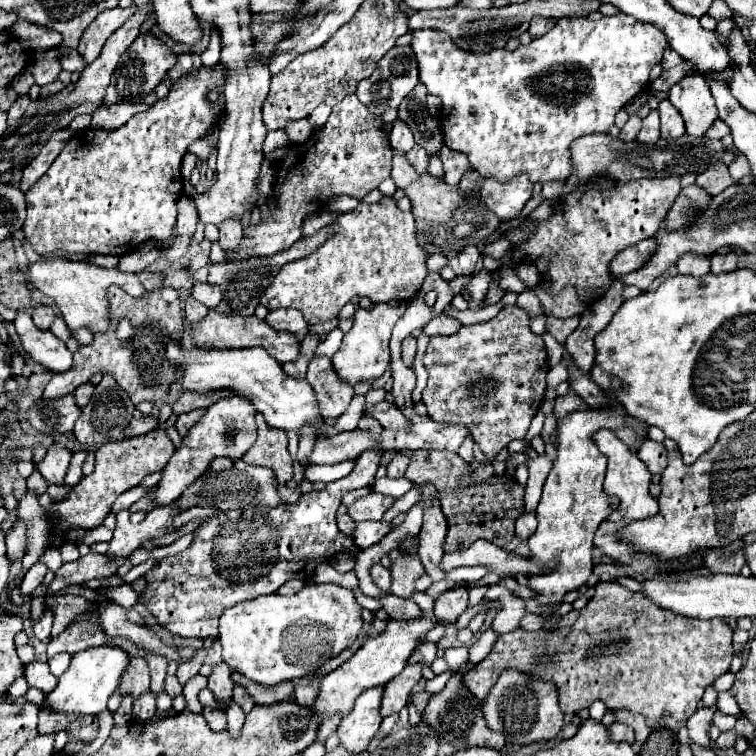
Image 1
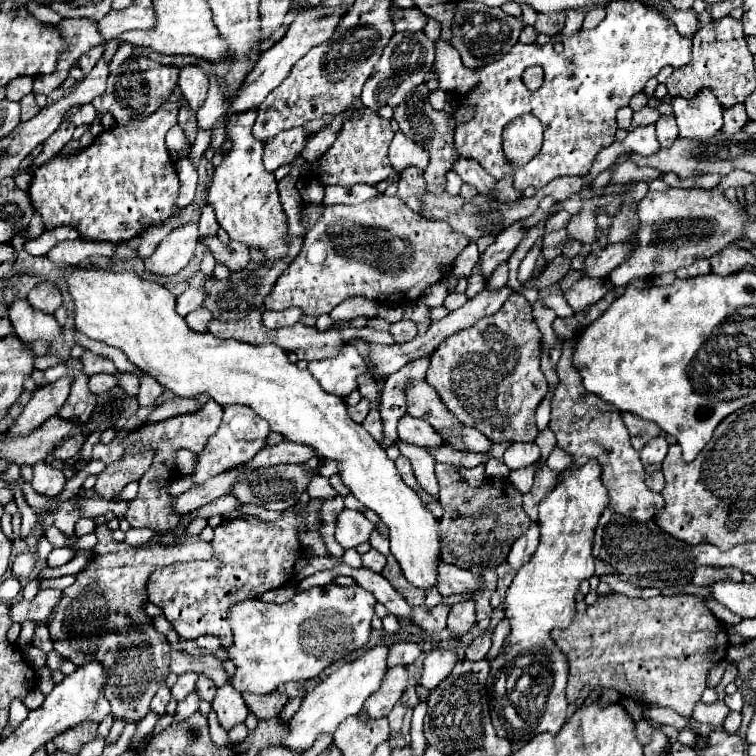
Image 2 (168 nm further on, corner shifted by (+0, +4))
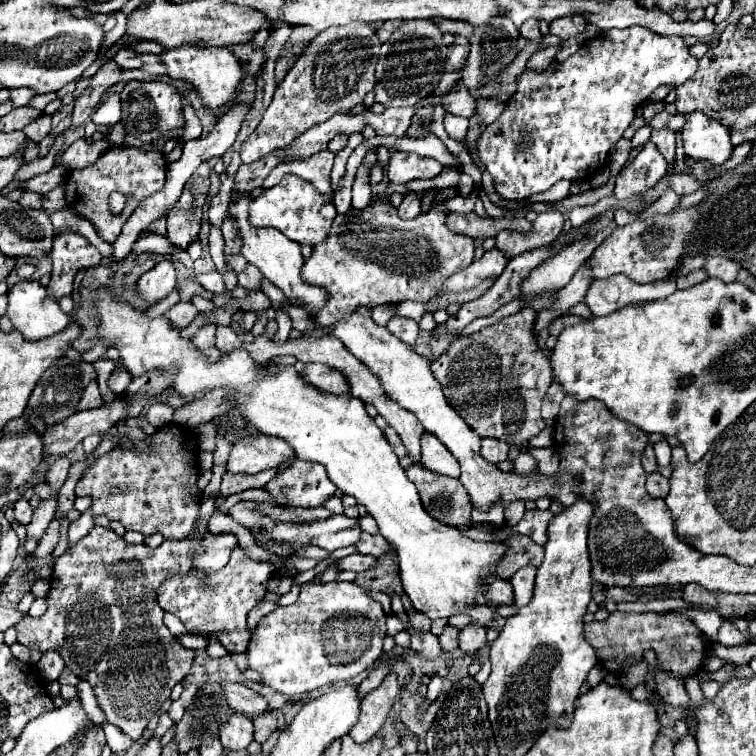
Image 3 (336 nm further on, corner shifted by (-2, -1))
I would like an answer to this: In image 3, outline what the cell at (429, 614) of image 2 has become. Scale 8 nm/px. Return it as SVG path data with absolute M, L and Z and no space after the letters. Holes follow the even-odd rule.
M444 626L444 632L440 636L440 646L444 652L452 652L458 648L458 628Z

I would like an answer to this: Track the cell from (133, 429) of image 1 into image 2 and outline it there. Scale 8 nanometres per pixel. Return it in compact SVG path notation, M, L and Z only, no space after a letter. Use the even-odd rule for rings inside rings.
M174 397L174 399L168 399L168 401L160 403L148 415L148 423L158 423L158 421L164 421L168 417L176 417L176 415L184 415L184 413L198 411L206 401L208 401L208 397L188 397L188 399Z

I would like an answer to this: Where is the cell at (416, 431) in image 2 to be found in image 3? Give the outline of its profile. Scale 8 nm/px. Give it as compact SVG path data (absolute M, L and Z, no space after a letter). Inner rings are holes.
M432 434L422 436L422 466L426 466L432 472L446 474L452 478L460 476L460 464L458 460L448 452L448 448Z

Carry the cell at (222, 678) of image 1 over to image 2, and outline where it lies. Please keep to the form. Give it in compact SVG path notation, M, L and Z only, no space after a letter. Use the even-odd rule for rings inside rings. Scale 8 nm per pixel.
M230 681L216 689L216 697L212 701L212 709L218 715L218 721L224 729L232 729L238 723L244 723L248 709L242 701L242 695L230 685Z

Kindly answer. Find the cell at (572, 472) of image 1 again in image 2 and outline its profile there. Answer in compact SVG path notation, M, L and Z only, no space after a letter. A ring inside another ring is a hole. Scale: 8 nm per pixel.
M594 459L582 467L562 471L560 483L538 507L540 545L530 561L518 569L506 593L504 611L512 625L508 635L512 647L508 653L490 661L492 667L486 689L492 725L500 737L514 745L514 749L520 749L540 733L558 733L566 721L568 663L564 653L552 643L550 631L570 625L576 613L574 597L578 585L594 573L594 529L610 501L600 475L602 467L598 467ZM510 673L520 673L520 677L512 683Z

